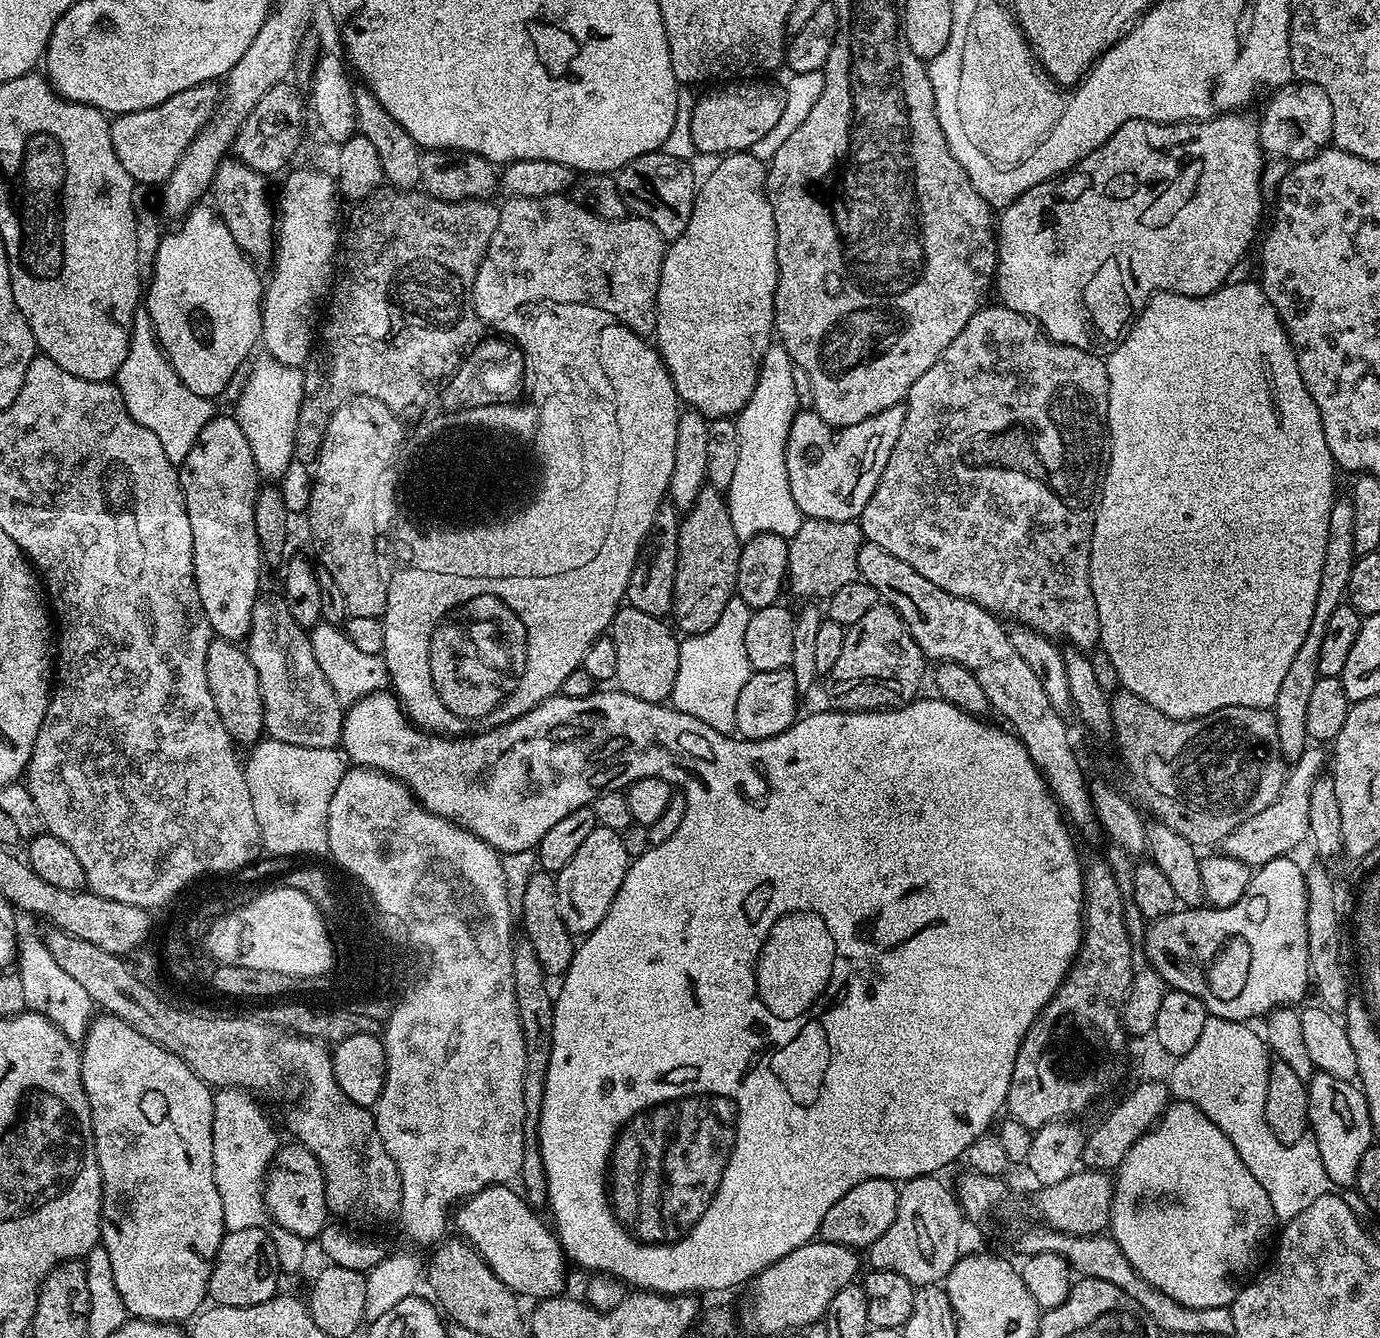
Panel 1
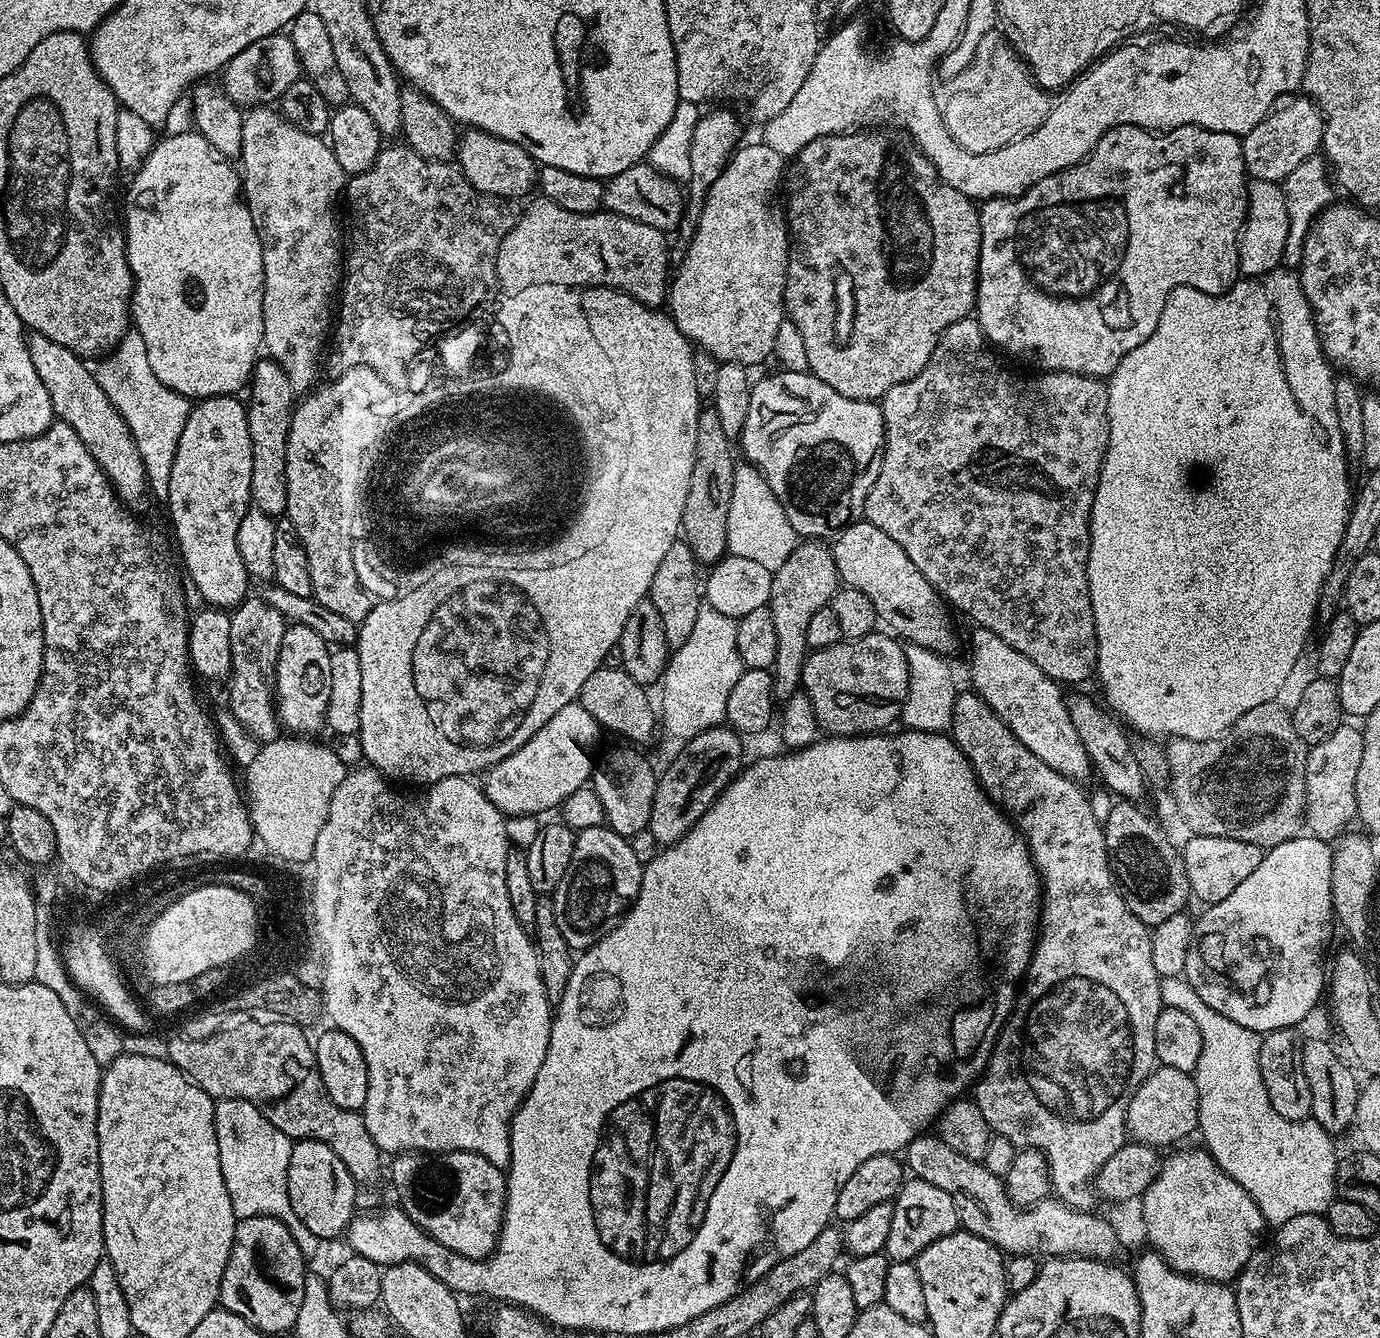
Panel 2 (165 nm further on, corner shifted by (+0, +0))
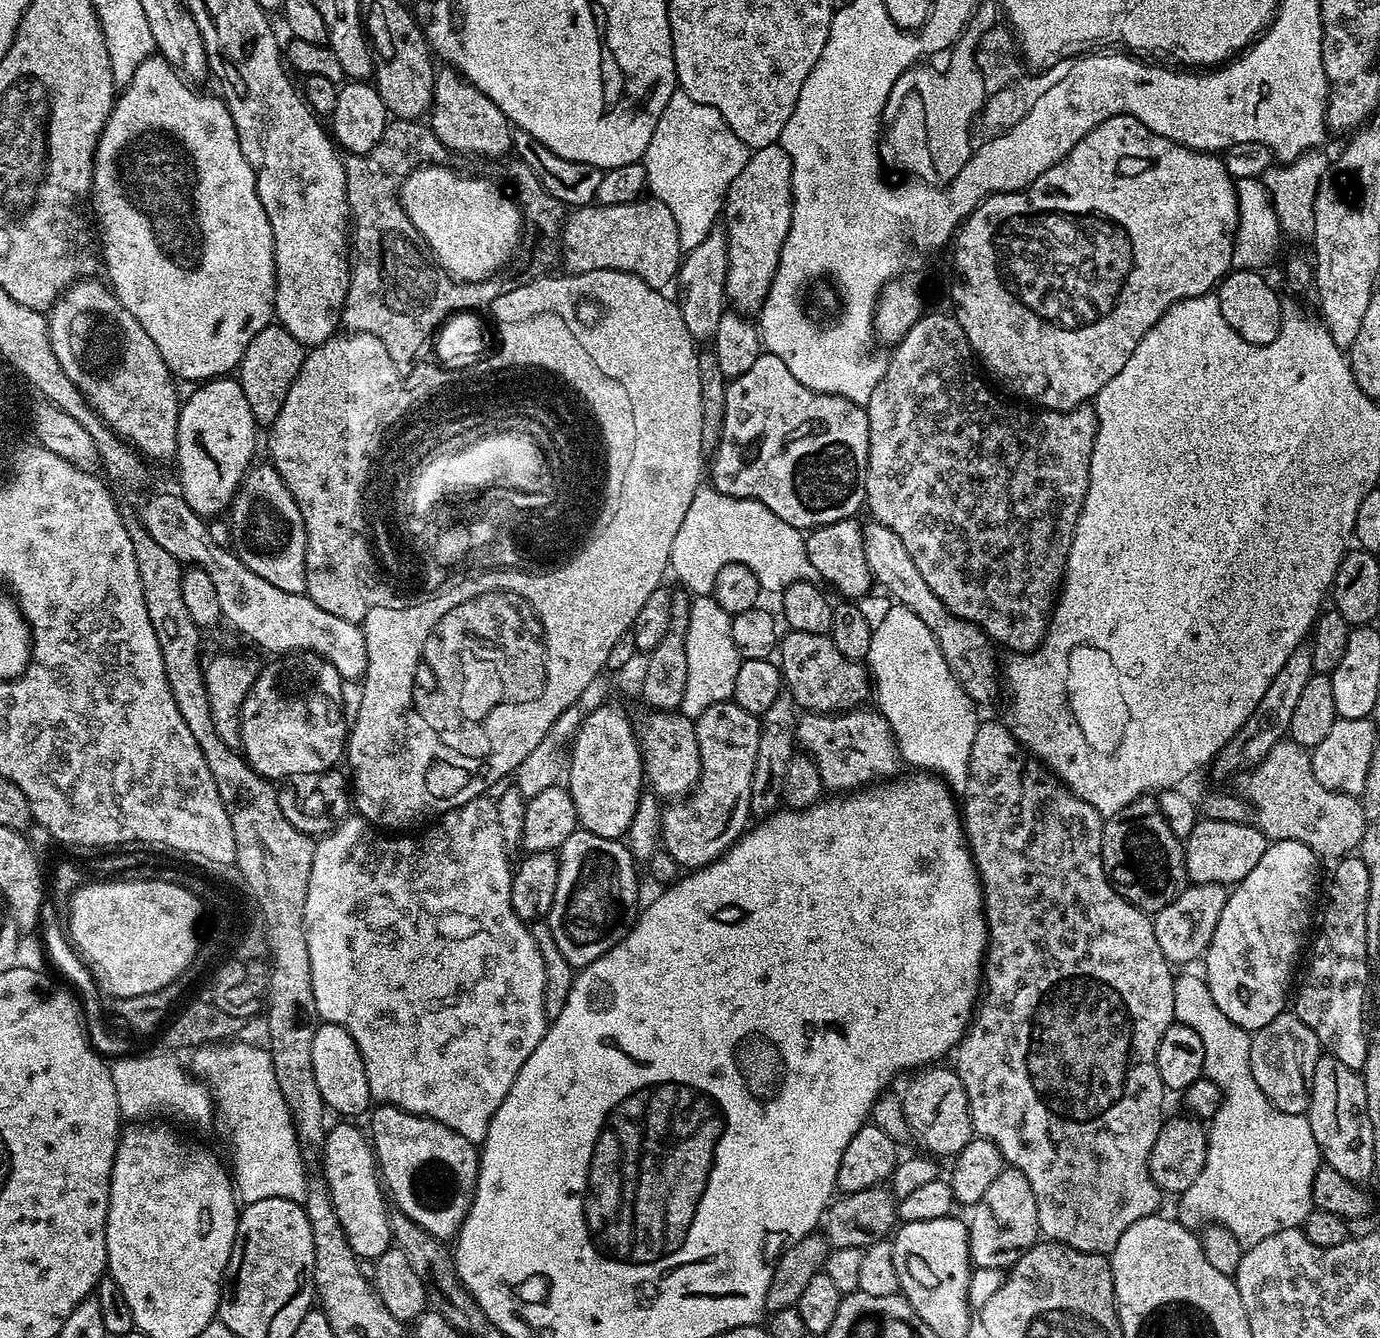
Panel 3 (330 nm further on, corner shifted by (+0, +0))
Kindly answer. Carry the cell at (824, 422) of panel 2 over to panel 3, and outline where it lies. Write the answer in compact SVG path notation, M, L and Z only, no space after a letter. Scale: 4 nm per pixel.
M769 352L761 354L746 374L731 377L724 393L722 434L716 451L710 456L710 484L717 492L762 502L774 510L782 522L790 522L790 526L801 530L847 520L855 517L859 508L865 507L866 466L870 454L867 407L802 386L794 374L786 370L786 362Z

